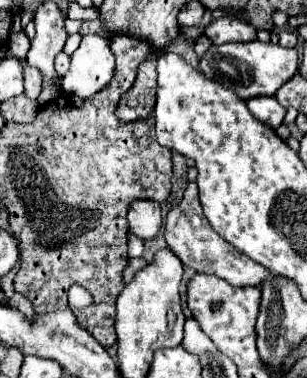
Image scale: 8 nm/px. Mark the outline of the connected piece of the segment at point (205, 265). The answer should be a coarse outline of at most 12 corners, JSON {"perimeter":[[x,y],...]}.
{"perimeter":[[189,183],[165,243],[191,269],[261,287],[271,271],[229,247]]}

